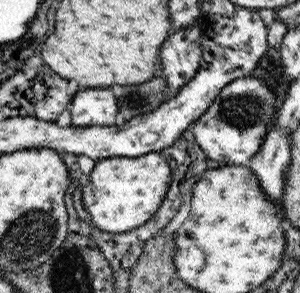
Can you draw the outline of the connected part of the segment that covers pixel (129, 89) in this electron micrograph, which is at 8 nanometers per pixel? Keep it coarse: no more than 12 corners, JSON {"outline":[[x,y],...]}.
{"outline":[[164,76],[124,86],[115,124],[122,126],[172,98]]}

